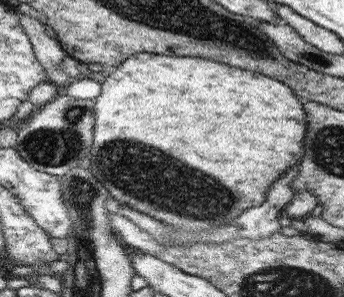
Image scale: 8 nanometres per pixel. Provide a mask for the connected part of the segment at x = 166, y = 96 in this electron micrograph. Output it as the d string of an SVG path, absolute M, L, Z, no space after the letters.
M140 52L128 56L124 63L110 70L110 74L102 79L101 85L102 91L94 99L95 127L91 146L90 173L106 187L108 194L116 199L116 202L132 207L134 211L150 215L158 221L164 221L166 225L182 234L202 234L220 225L228 225L228 223L235 222L235 219L245 209L263 205L272 183L277 183L276 181L280 179L280 175L284 175L284 172L299 166L300 159L304 155L304 137L308 131L308 120L306 120L306 112L302 109L303 100L298 101L298 97L288 85L274 81L266 75L240 71L240 69L234 69L216 61L208 61L208 59L174 57L174 55L168 57L168 55L157 53Z

